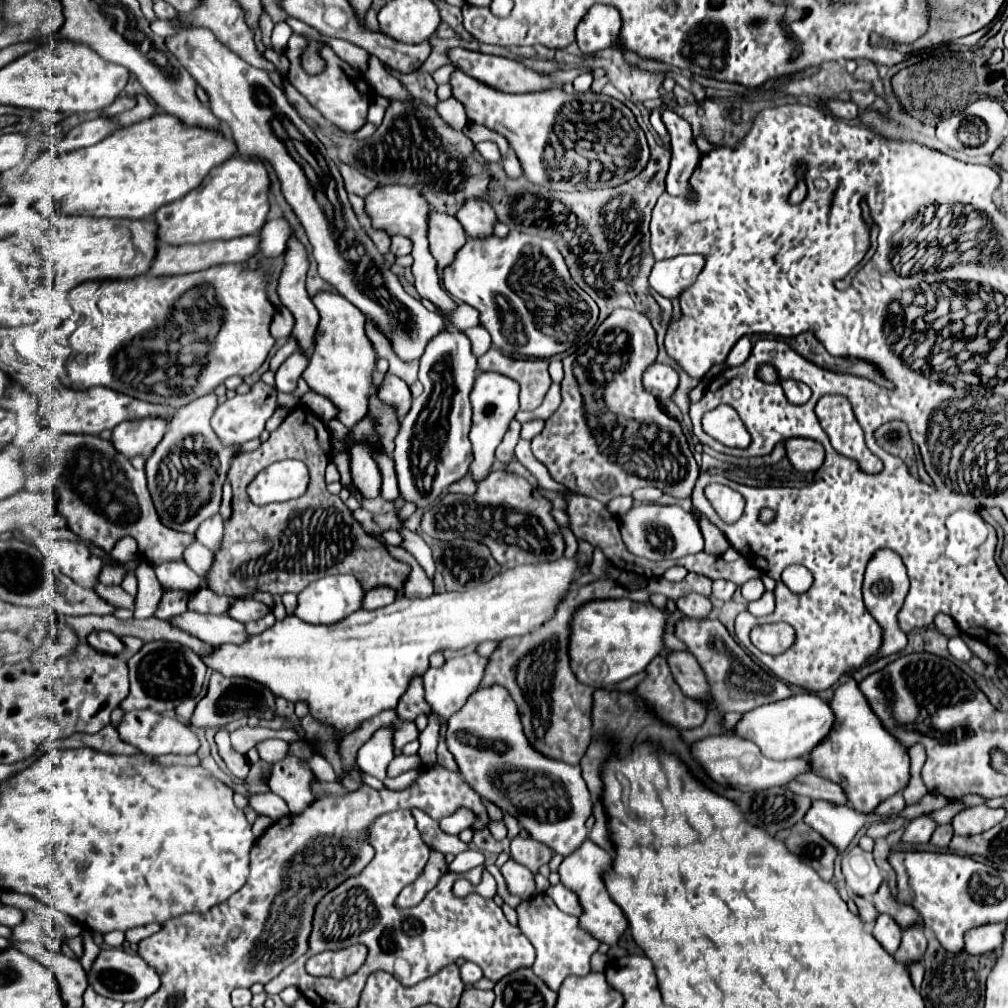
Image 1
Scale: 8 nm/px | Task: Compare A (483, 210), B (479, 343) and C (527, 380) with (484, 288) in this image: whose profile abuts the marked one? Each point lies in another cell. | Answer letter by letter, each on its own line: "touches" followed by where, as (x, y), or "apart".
A: touches (480, 239)
B: touches (488, 333)
C: touches (518, 356)

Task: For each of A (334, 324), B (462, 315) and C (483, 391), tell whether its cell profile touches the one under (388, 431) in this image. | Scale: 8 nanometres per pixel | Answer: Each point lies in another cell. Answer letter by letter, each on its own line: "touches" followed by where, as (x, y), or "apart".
A: touches (368, 402)
B: apart
C: apart

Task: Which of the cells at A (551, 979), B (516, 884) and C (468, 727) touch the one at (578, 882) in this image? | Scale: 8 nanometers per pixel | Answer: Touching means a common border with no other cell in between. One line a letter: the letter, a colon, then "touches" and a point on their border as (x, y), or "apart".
A: touches (587, 931)
B: apart
C: touches (576, 848)

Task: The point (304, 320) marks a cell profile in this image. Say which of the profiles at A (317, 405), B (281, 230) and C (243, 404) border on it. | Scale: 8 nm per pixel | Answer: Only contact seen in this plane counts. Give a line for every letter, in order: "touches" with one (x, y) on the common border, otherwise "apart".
A: apart
B: touches (286, 243)
C: apart

